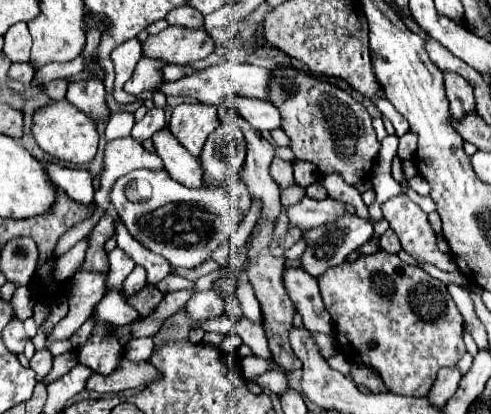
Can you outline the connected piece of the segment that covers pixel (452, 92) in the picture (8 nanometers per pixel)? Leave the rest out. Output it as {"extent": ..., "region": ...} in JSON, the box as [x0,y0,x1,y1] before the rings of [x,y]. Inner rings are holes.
{"extent":[443,71,475,117],"region":[[[443,71],[443,81],[445,81],[447,99],[449,99],[449,111],[455,117],[473,113],[473,107],[475,107],[473,87],[461,75],[457,75],[453,71]]]}

